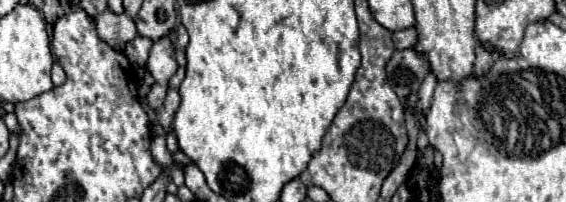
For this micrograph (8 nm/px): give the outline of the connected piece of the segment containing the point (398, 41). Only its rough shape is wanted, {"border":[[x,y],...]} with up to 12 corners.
{"border":[[408,27],[392,33],[396,49],[414,47],[416,29]]}

